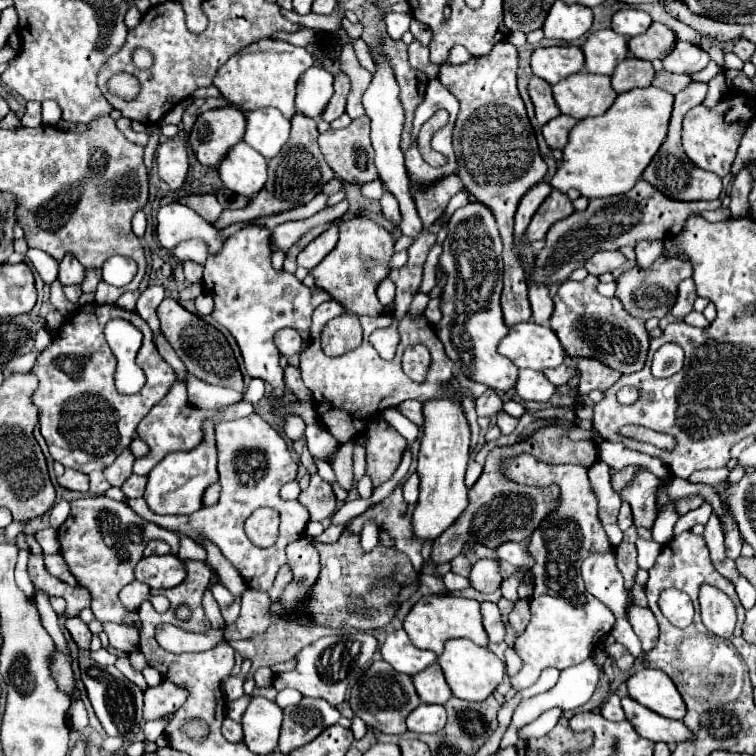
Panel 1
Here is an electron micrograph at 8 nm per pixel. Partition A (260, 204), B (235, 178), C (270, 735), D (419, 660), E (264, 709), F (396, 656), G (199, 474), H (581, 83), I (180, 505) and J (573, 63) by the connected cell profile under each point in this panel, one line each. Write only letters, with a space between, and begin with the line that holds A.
A
B
C E
D F
G I
H
J

